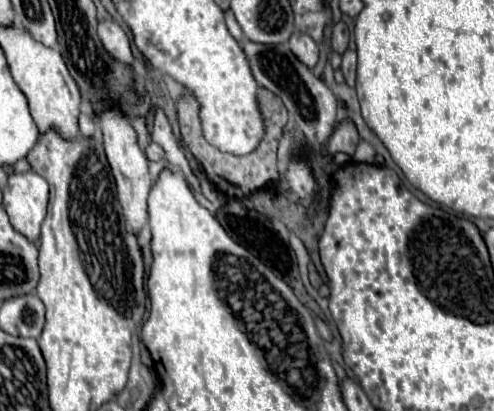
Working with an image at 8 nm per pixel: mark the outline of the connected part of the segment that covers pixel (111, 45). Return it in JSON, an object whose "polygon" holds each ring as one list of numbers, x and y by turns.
{"polygon":[[99,21,97,33,99,33,99,39,101,39,103,47,107,49,107,53,111,53,111,57,115,57,119,63,123,63,127,67,131,67,135,63,129,37,115,21]]}

